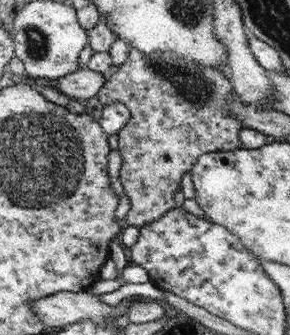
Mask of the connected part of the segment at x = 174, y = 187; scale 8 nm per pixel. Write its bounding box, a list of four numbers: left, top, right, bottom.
[98,47,243,226]

